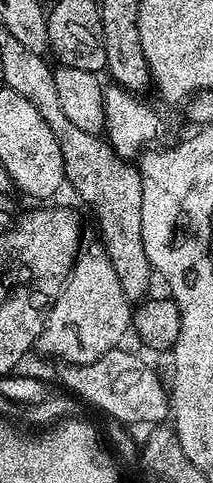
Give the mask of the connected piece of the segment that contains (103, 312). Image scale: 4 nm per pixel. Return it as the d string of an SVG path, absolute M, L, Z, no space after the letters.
M101 246L88 248L79 251L78 261L72 266L65 286L46 316L44 330L38 336L37 351L55 356L62 364L96 362L119 347L126 331L129 333L132 328L132 304L126 299L124 290L120 290L116 270L112 270L106 249Z

